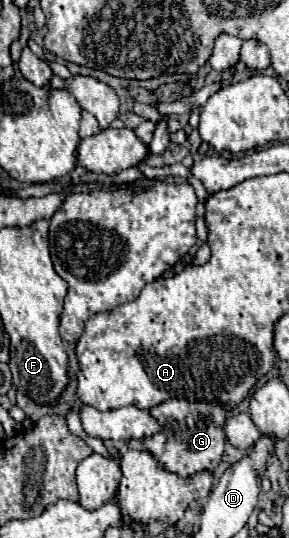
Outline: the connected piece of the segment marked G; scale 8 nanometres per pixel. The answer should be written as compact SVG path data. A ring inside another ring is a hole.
M169 399L151 409L155 419L167 419L167 429L153 437L143 439L149 453L169 471L177 473L179 477L189 477L197 471L209 469L213 471L223 455L225 445L225 415L227 411L219 403L205 403L205 401L181 401Z

